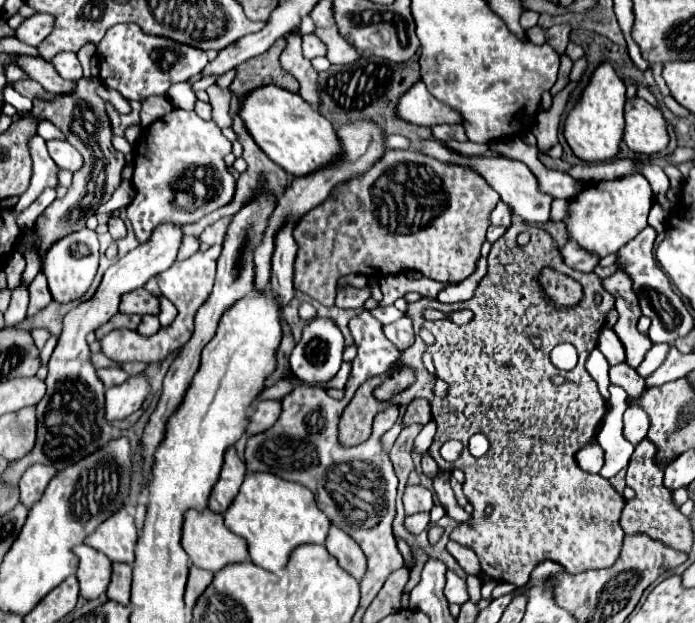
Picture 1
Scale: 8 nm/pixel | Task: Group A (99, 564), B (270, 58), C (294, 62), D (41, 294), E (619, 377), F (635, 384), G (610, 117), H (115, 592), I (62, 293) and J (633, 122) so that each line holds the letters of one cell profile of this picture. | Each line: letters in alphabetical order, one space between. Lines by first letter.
A
B
C
D
E F
G
H
I
J

